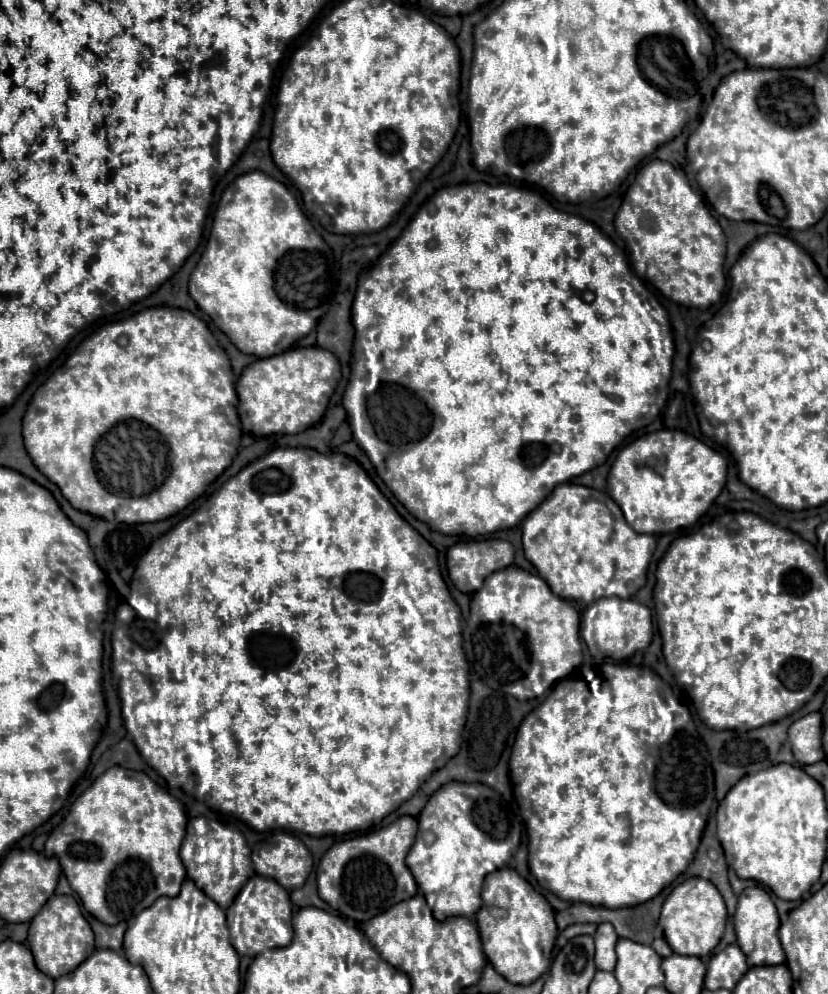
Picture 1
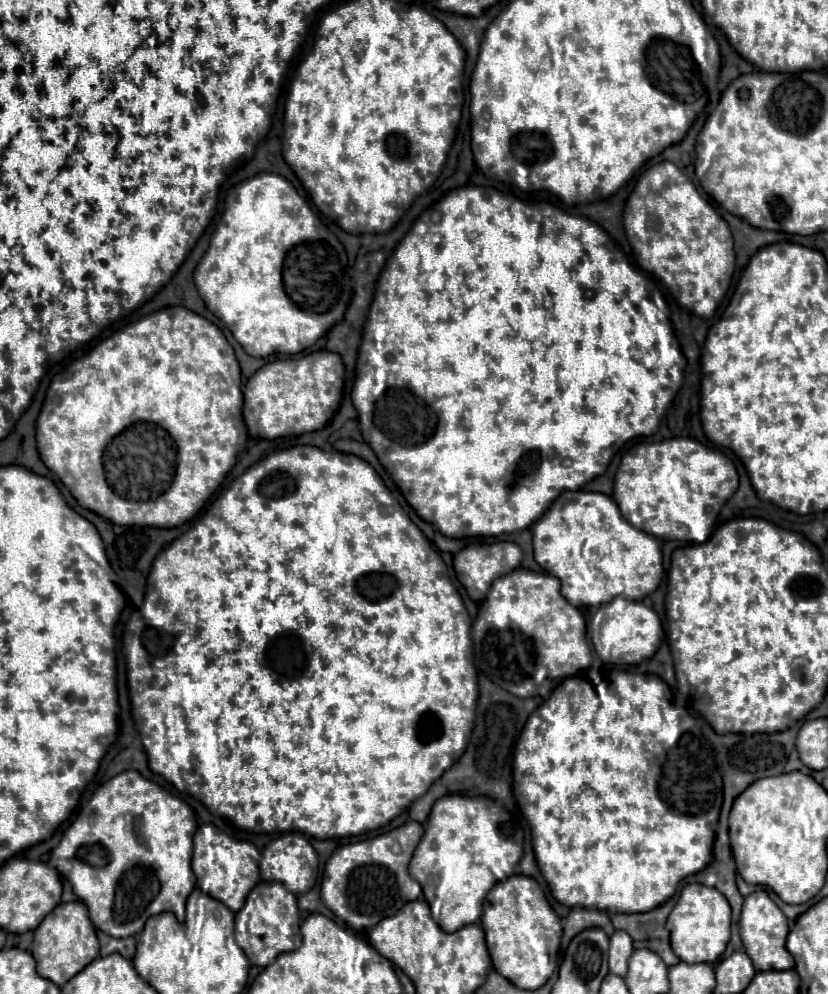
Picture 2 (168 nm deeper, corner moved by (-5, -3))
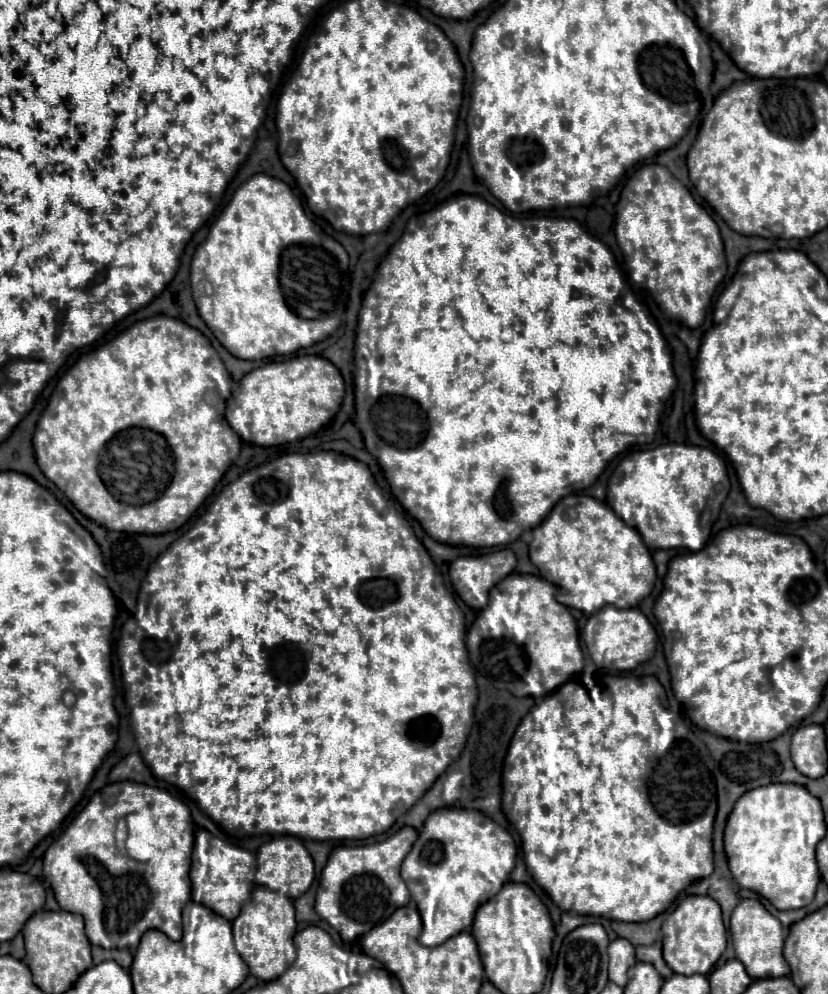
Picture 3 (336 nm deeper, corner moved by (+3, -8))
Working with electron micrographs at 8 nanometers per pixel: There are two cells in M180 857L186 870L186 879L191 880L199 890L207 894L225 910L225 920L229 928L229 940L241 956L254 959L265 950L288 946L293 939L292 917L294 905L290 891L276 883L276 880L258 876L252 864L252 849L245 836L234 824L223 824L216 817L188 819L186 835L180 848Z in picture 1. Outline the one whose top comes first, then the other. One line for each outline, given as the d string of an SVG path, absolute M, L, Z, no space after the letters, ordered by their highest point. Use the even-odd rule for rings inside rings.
M216 817L188 819L180 857L185 866L186 879L191 880L220 908L230 908L243 885L256 875L252 864L252 849L245 836L234 824L223 824Z
M254 875L243 885L242 890L231 903L230 908L224 908L227 928L229 928L229 940L233 948L241 956L249 956L254 959L258 954L265 950L288 946L293 939L294 931L292 927L292 917L294 905L290 900L290 891L276 883L276 880L264 876Z

